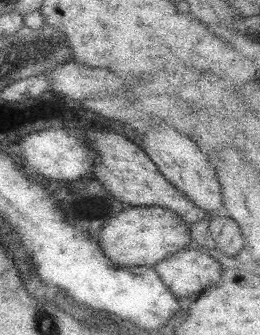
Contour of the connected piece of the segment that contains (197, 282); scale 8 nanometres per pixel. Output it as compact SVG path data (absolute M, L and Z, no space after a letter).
M192 247L178 250L152 268L178 298L188 298L192 294L198 298L200 292L219 281L223 270L216 261L216 254Z

